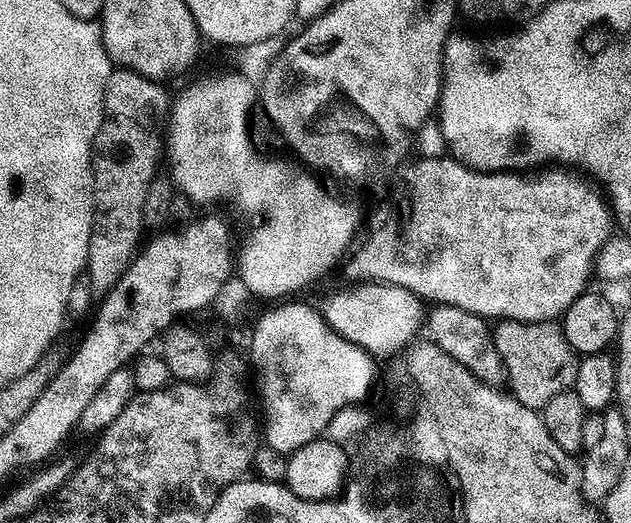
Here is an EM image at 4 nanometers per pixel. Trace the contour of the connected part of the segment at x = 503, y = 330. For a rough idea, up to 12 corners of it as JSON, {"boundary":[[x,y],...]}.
{"boundary":[[500,321],[507,390],[542,409],[575,388],[559,322]]}

